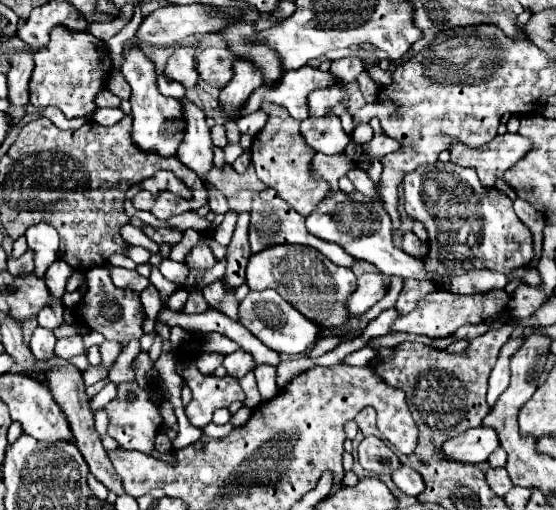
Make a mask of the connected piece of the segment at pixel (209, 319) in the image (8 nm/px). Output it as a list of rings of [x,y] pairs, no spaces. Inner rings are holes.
[[[169,308],[159,310],[155,322],[167,324],[167,326],[181,326],[191,334],[209,334],[209,332],[221,332],[235,340],[243,350],[247,350],[257,364],[273,364],[277,366],[281,362],[281,356],[269,348],[265,348],[257,338],[253,338],[237,320],[231,320],[223,312],[209,308],[207,312],[201,314],[183,314],[183,312],[173,312]]]

